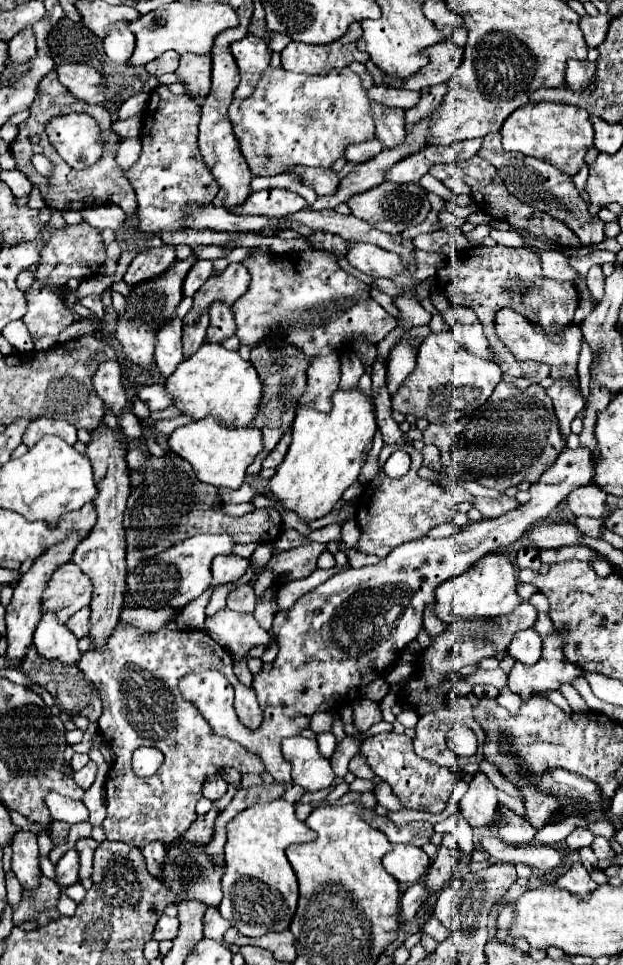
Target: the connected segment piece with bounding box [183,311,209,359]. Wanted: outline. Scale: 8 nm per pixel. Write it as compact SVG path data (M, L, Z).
M203 311L203 315L199 317L199 323L195 327L187 327L183 329L183 353L185 359L189 359L205 341L207 335L207 327L209 327L209 313Z

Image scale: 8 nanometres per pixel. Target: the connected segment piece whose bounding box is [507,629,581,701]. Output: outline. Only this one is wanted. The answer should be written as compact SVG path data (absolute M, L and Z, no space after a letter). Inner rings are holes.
M555 629L543 641L543 655L537 663L525 665L515 661L507 687L511 687L511 691L517 693L523 701L543 691L555 691L559 681L571 681L573 677L581 675L579 667L567 663L567 657L563 655L563 639L565 637L561 631Z

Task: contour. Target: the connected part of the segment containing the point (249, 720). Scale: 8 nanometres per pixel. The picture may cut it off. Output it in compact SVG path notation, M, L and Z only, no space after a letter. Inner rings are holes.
M119 623L103 647L87 649L81 655L77 667L99 691L103 703L103 715L99 719L101 737L117 755L105 781L107 817L103 831L109 841L123 841L141 849L153 839L171 843L197 819L195 803L201 799L205 777L219 773L225 765L241 773L265 771L259 757L235 741L217 737L193 705L179 701L177 681L181 675L199 669L217 669L229 677L235 689L239 721L249 729L257 729L263 723L263 711L255 699L255 691L239 683L233 673L231 653L221 649L205 631L165 627L155 635L139 635L135 627L123 627ZM141 745L157 747L165 755L163 765L151 777L137 777L131 769L131 753Z

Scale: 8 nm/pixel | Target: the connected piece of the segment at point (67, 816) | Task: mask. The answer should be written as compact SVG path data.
M47 791L45 795L45 805L49 807L51 811L51 817L53 819L59 819L59 821L67 821L67 823L79 823L79 821L87 821L89 817L89 811L87 807L83 805L83 801L75 801L71 797L65 797L65 795L59 795L55 791Z

